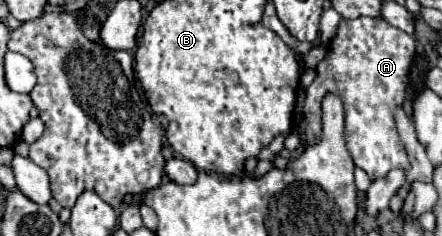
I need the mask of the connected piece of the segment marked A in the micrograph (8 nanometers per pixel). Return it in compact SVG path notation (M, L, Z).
M342 19L326 57L316 67L316 79L306 91L304 101L304 145L318 143L322 131L320 103L326 93L336 93L344 101L346 146L354 165L364 169L374 181L384 177L392 167L410 169L404 145L396 131L394 113L402 107L409 86L409 71L416 49L412 35L388 25L384 19Z

